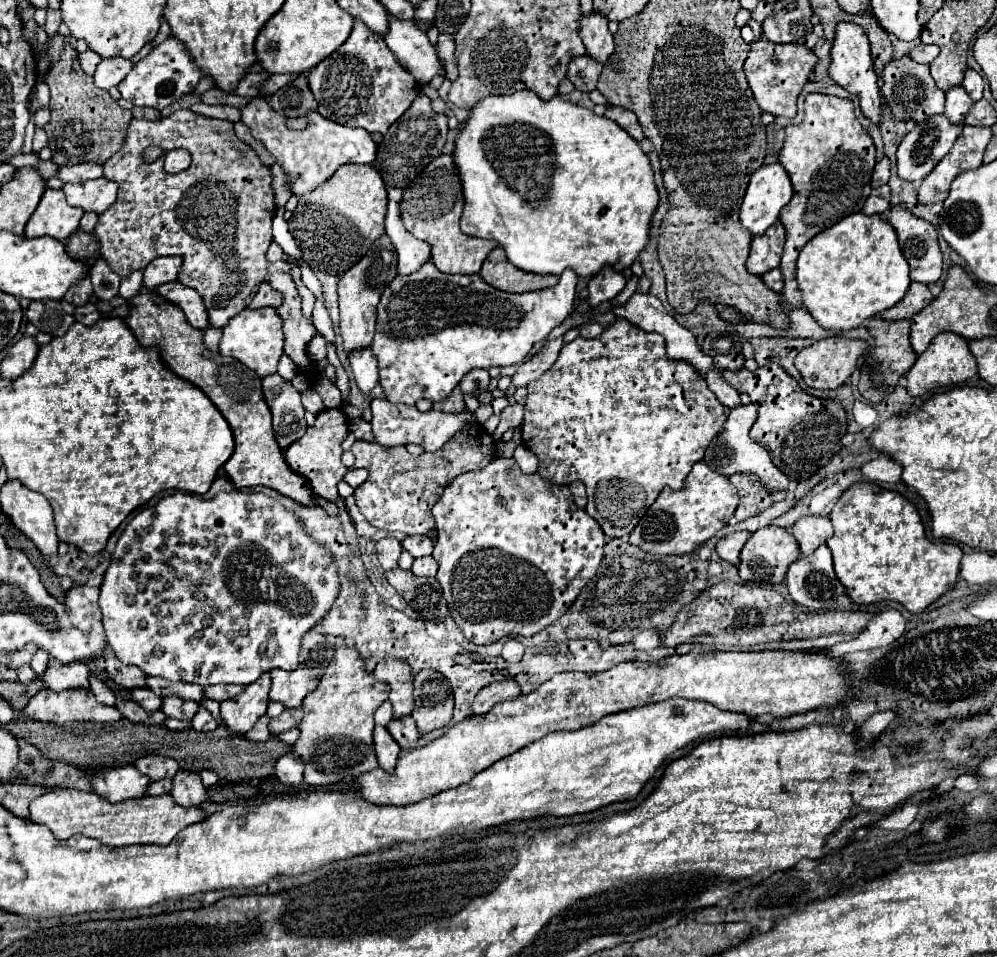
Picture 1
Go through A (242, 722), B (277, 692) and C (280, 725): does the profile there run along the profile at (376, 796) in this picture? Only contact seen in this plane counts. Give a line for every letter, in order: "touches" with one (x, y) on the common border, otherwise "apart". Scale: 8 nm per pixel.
A: apart
B: apart
C: apart

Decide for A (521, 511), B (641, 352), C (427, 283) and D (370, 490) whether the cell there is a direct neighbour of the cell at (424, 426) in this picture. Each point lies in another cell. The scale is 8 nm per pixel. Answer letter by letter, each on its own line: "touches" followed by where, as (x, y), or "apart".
A: apart
B: apart
C: touches (398, 403)
D: touches (449, 438)

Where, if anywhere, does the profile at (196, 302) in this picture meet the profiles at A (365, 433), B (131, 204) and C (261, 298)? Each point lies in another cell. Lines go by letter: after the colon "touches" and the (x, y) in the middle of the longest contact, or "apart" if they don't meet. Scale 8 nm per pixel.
A: apart
B: touches (201, 299)
C: apart

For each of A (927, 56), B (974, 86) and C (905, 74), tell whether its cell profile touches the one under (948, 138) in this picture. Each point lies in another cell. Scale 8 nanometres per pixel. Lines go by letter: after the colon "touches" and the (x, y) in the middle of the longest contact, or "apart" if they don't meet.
A: apart
B: apart
C: touches (929, 116)

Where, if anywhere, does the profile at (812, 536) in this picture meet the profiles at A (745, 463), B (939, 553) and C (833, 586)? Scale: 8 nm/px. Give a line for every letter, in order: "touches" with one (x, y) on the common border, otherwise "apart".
A: apart
B: touches (832, 528)
C: touches (813, 551)

